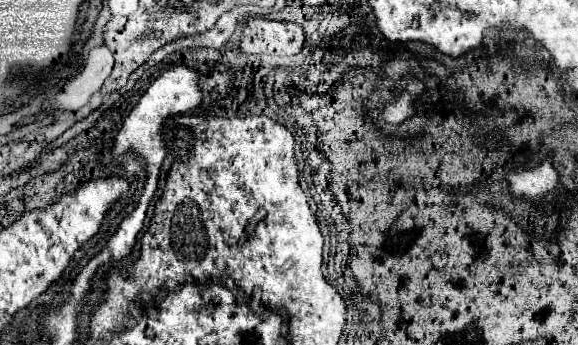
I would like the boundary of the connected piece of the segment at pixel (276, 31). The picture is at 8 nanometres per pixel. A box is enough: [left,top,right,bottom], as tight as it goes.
[239,17,305,55]

